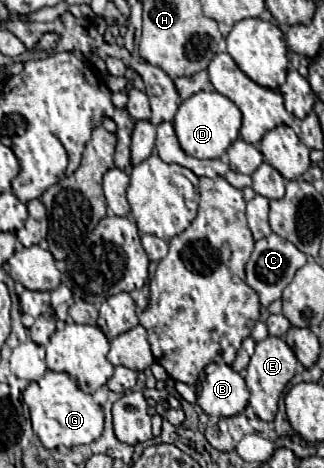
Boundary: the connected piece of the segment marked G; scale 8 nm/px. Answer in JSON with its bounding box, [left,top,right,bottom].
[23,370,103,450]

